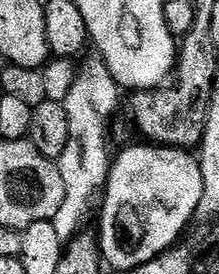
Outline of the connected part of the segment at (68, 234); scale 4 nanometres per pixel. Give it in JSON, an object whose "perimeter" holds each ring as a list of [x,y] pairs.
{"perimeter":[[[99,57],[93,60],[81,71],[81,76],[69,87],[69,92],[63,96],[67,109],[67,121],[71,124],[71,137],[67,141],[67,149],[63,149],[63,157],[59,166],[63,173],[63,185],[67,185],[67,197],[63,201],[63,209],[55,213],[52,222],[59,237],[69,241],[82,230],[81,222],[99,192],[109,182],[109,118],[117,111],[117,82],[111,77],[107,65]]]}

